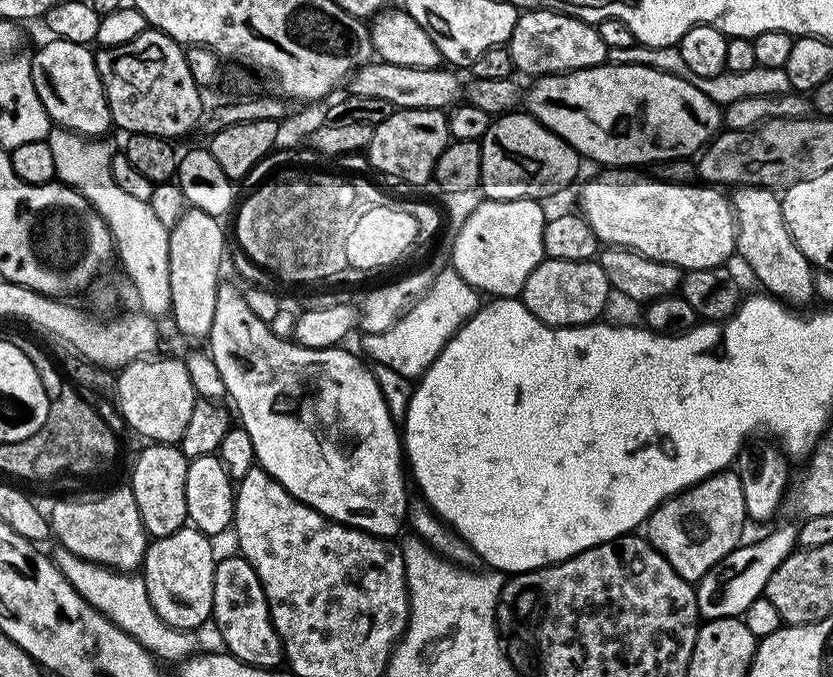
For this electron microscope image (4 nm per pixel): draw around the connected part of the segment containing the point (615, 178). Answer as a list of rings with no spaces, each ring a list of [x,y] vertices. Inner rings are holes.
[[[612,166],[600,170],[593,180],[588,180],[580,188],[579,211],[590,222],[590,230],[599,238],[601,245],[614,248],[631,248],[646,258],[678,266],[682,270],[689,268],[718,268],[729,263],[736,251],[736,213],[732,211],[732,202],[724,196],[719,187],[690,184],[671,184],[657,180],[651,174],[633,170],[628,166]]]

